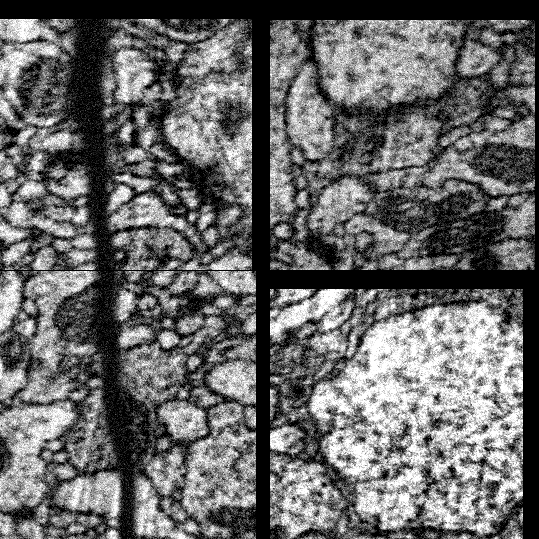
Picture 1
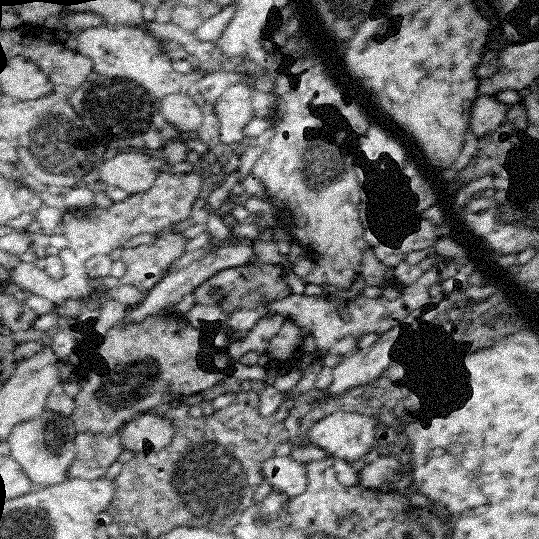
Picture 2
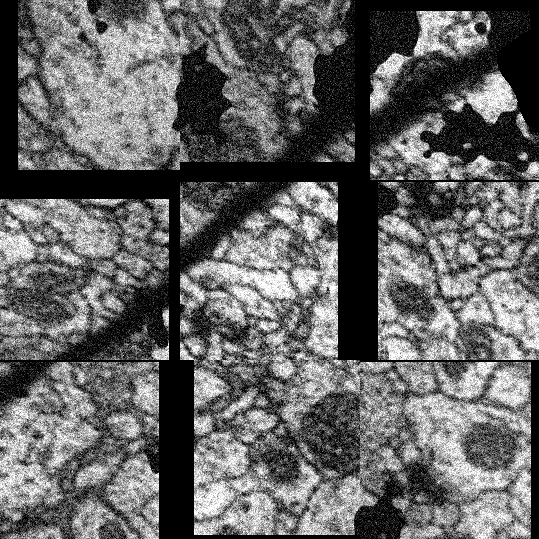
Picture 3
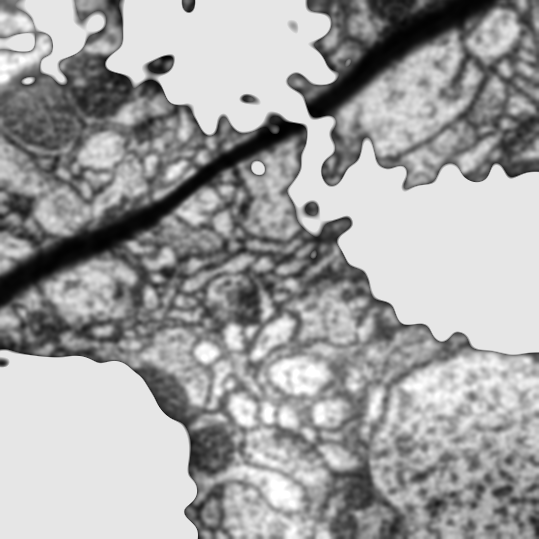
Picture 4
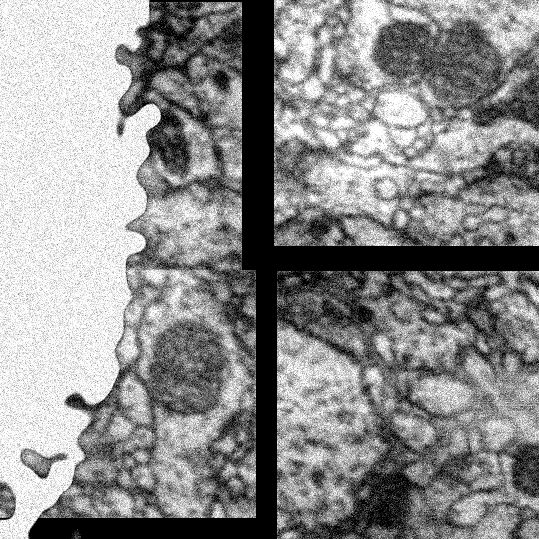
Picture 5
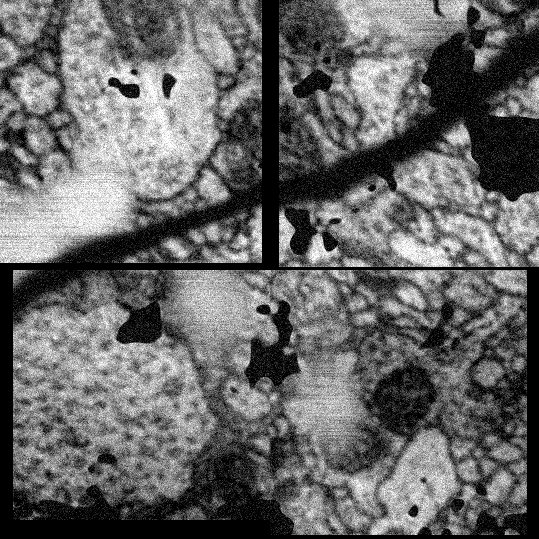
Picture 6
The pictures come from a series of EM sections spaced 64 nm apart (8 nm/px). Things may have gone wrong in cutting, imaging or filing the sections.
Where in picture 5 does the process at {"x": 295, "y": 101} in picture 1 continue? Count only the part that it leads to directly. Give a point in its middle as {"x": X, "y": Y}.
{"x": 135, "y": 401}

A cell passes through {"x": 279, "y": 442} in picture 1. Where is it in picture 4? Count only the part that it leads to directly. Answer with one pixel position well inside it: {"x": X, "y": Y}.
{"x": 327, "y": 415}

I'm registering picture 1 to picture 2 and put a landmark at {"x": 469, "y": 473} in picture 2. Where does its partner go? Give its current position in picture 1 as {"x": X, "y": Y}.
{"x": 373, "y": 445}

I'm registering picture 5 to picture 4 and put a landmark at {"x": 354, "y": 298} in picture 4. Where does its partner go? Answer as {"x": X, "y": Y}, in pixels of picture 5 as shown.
{"x": 396, "y": 276}

